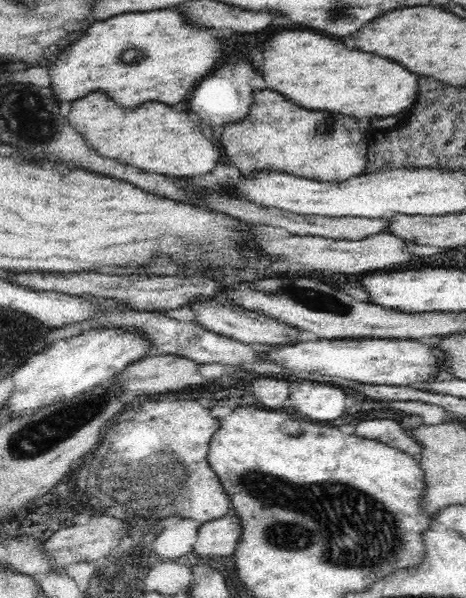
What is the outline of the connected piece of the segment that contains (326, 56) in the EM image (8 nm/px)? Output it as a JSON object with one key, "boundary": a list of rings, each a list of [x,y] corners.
{"boundary":[[[279,28],[273,37],[265,41],[265,69],[263,77],[267,87],[279,91],[289,101],[305,107],[305,109],[323,109],[331,113],[351,115],[351,117],[391,117],[395,113],[403,113],[415,105],[415,97],[419,97],[419,83],[417,75],[403,69],[401,65],[387,61],[385,57],[375,57],[373,53],[363,53],[349,49],[335,39],[323,37],[311,31],[283,31]]]}

